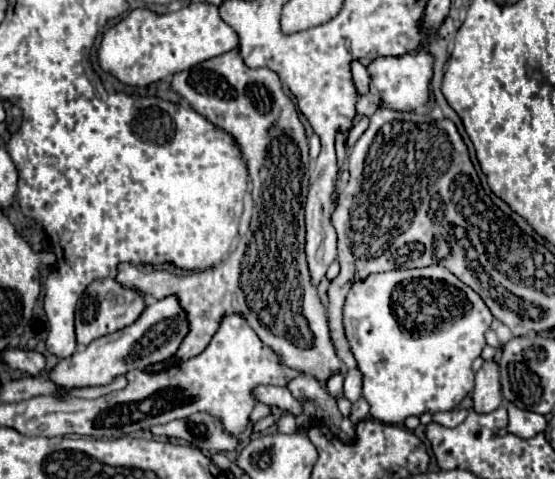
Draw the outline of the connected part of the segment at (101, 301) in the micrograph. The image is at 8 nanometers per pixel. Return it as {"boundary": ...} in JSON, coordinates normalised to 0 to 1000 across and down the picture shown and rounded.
{"boundary":[[[171,582],[153,612],[146,616],[146,624],[139,628],[139,645],[135,645],[135,699],[139,699],[139,716],[142,720],[160,720],[168,708],[178,708],[186,699],[207,695],[211,687],[222,687],[229,678],[240,678],[250,658],[261,649],[261,628],[258,616],[247,603],[232,603],[222,599],[218,591],[211,591],[207,582]]]}

